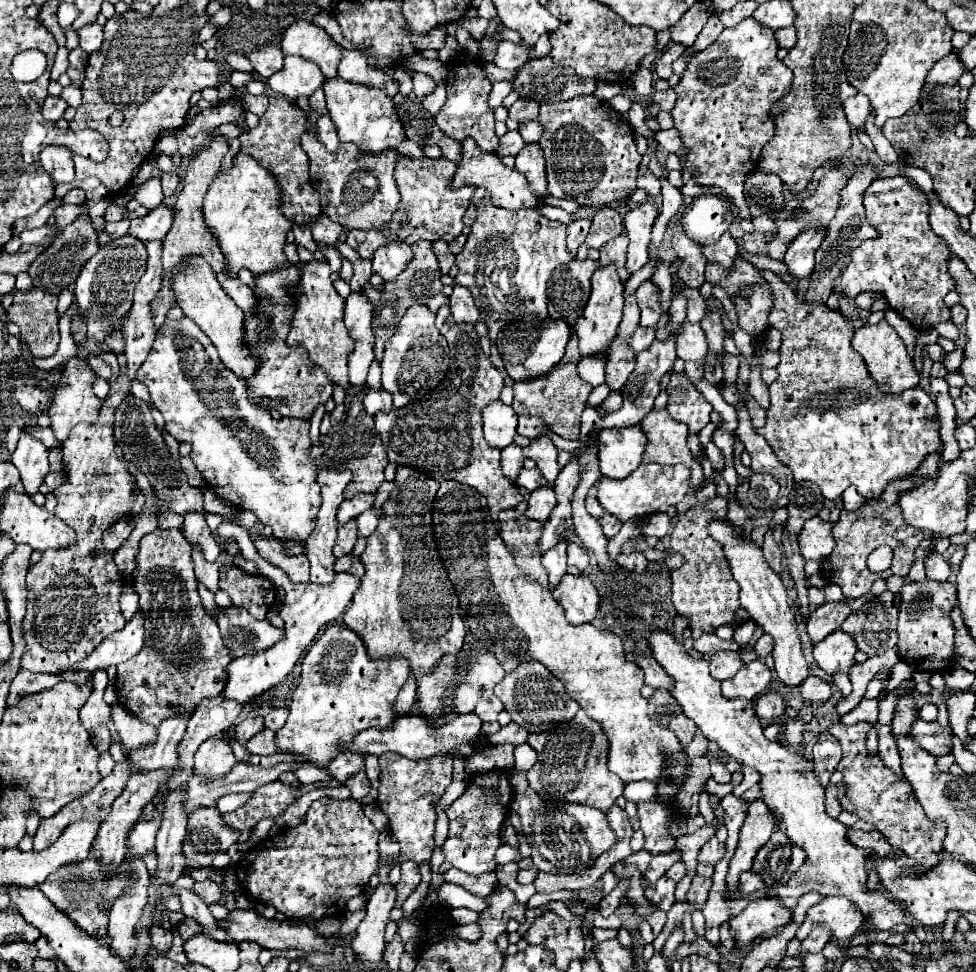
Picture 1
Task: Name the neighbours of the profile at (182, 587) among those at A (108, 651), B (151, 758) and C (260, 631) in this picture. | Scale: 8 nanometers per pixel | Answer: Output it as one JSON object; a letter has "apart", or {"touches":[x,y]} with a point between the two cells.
{"A":{"touches":[144,638]},"B":{"touches":[172,715]},"C":{"touches":[223,640]}}

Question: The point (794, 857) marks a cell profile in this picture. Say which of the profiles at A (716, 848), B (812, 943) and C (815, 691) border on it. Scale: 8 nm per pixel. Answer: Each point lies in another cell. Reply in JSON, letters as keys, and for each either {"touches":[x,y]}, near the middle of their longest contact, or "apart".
{"A":"apart","B":"apart","C":"apart"}

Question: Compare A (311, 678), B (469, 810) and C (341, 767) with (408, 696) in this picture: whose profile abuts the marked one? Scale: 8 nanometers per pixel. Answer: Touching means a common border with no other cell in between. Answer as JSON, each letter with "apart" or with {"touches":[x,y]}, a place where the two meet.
{"A":{"touches":[397,694]},"B":"apart","C":"apart"}

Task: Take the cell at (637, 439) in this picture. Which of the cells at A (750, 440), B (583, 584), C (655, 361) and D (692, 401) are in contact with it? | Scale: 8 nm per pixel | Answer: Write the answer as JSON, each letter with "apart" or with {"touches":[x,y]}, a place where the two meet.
{"A":"apart","B":"apart","C":{"touches":[619,428]},"D":"apart"}

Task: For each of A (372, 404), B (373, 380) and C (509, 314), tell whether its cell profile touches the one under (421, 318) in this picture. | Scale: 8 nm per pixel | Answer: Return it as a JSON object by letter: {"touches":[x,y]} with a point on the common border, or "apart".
{"A":{"touches":[390,394]},"B":{"touches":[381,373]},"C":"apart"}

